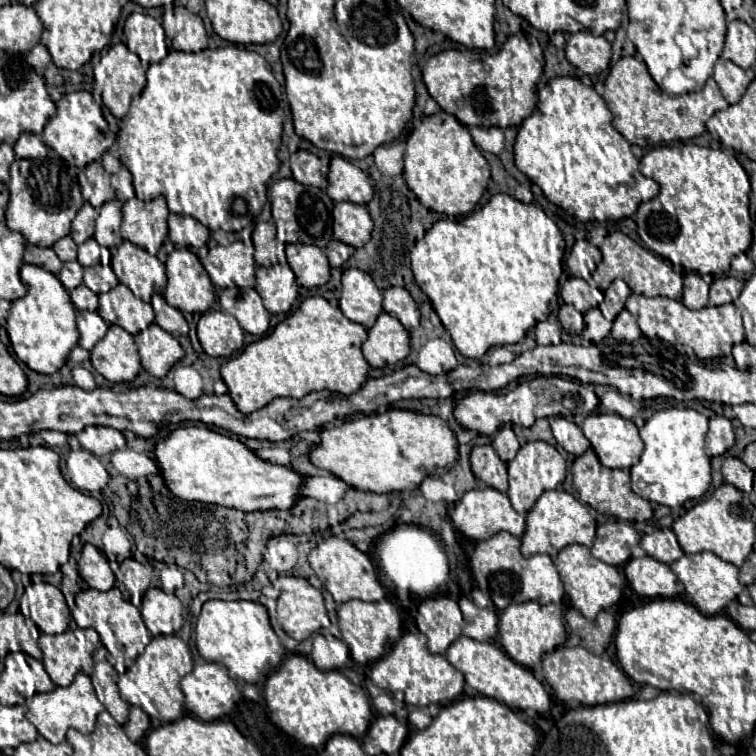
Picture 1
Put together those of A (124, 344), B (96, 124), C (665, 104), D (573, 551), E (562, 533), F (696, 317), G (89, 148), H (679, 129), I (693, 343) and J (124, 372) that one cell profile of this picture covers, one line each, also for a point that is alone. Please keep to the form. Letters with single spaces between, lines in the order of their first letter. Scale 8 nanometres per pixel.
A J
B G
C H
D
E
F I

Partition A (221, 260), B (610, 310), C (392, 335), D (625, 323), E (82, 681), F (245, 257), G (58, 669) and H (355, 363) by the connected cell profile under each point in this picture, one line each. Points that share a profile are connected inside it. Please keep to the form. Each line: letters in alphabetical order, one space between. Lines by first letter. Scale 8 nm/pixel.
A F
B
C
D
E
G
H

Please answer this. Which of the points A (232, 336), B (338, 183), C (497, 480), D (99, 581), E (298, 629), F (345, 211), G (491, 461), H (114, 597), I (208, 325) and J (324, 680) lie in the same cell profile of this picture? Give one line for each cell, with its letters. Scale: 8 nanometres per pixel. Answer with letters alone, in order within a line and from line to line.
A I
B
C G
D
E
F
H
J

